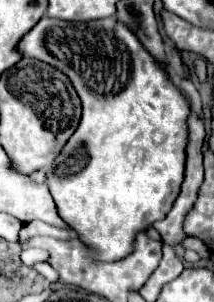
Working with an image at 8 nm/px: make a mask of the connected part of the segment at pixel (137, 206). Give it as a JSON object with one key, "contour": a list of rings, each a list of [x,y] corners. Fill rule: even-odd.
{"contour":[[[43,17],[21,39],[19,51],[61,69],[71,79],[83,107],[77,131],[53,165],[45,169],[47,187],[59,217],[77,233],[95,261],[121,261],[121,257],[129,257],[137,233],[147,231],[155,221],[163,219],[177,199],[185,171],[185,121],[189,115],[185,97],[169,81],[159,63],[143,49],[137,37],[125,29],[125,25],[117,23],[115,17],[87,23]]]}

